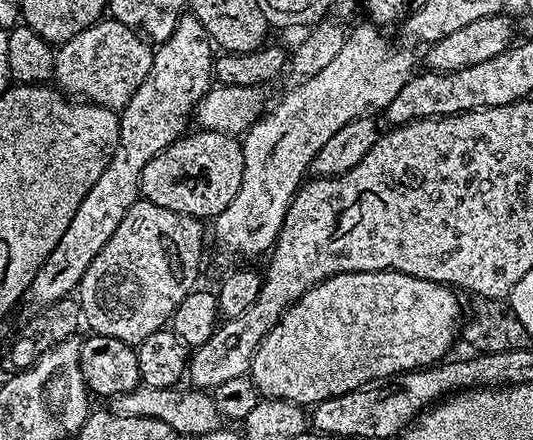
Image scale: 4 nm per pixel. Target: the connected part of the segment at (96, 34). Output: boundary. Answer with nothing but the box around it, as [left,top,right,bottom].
[53,16,153,112]

